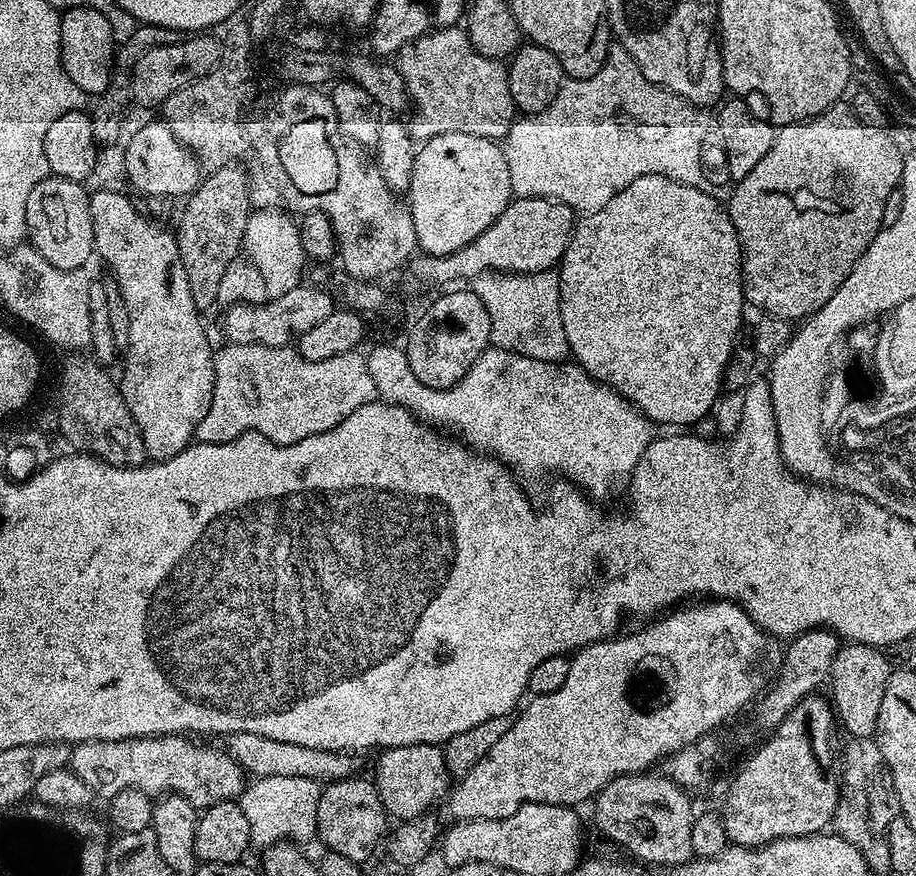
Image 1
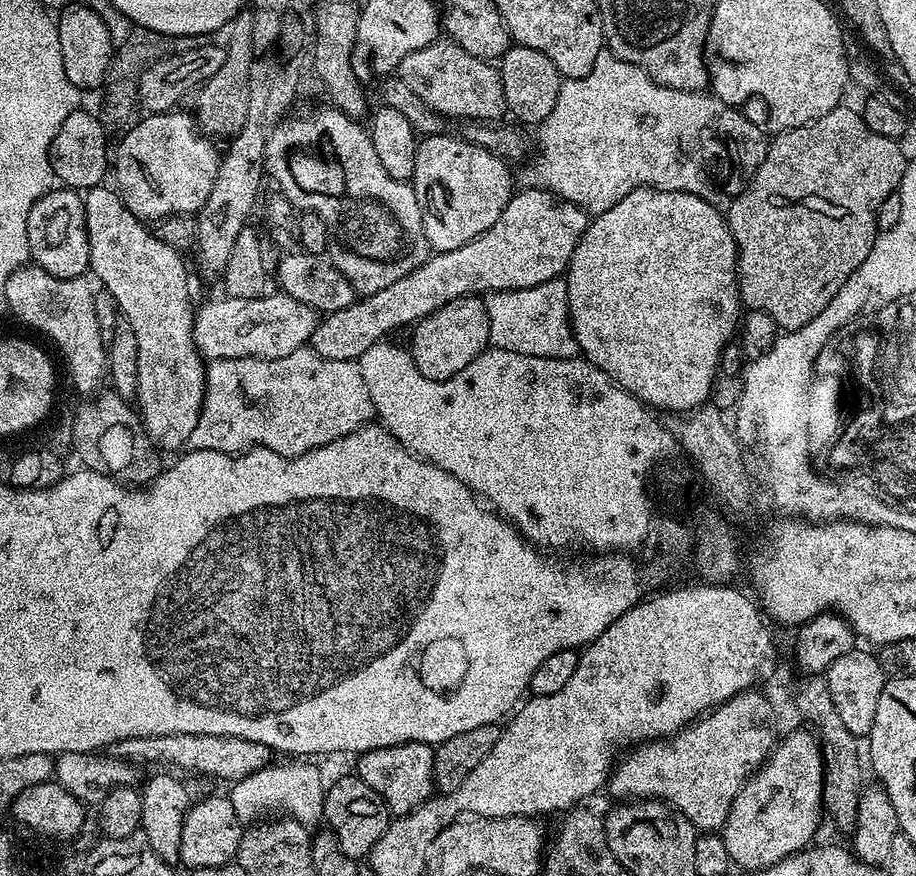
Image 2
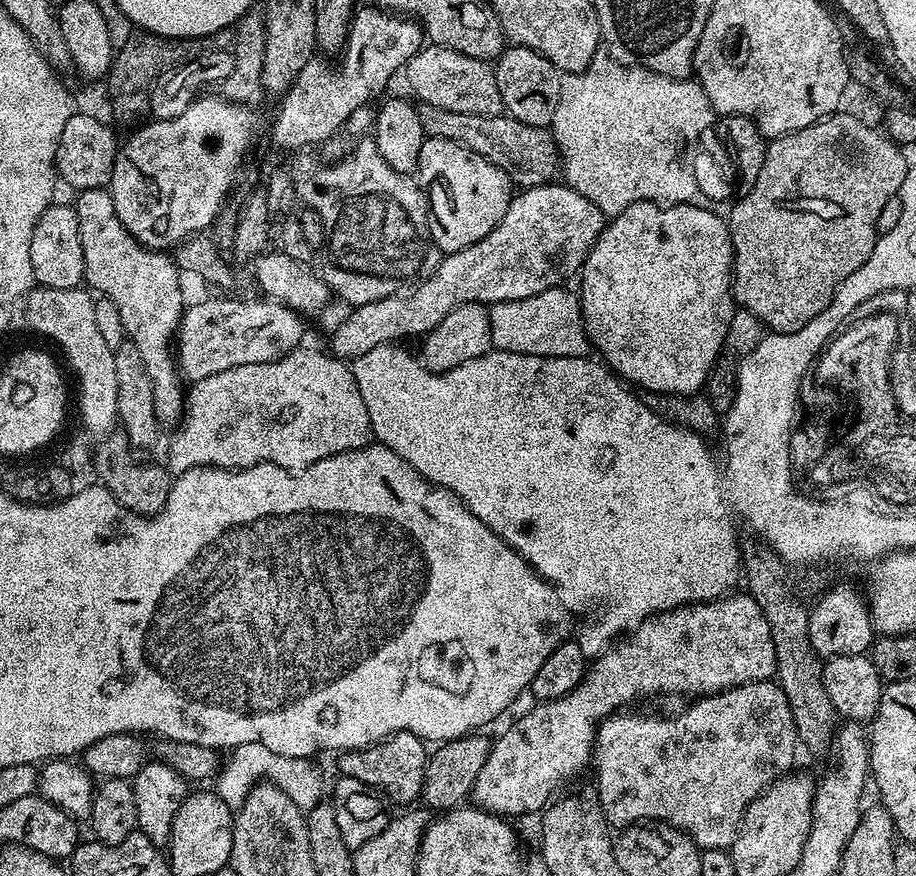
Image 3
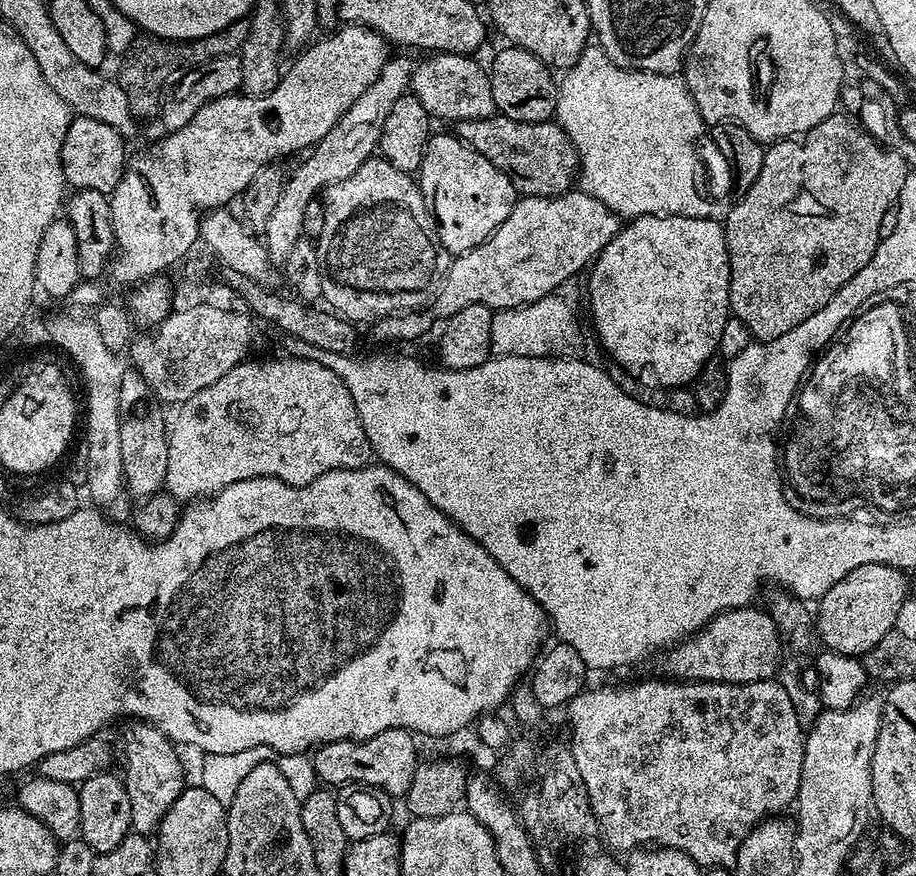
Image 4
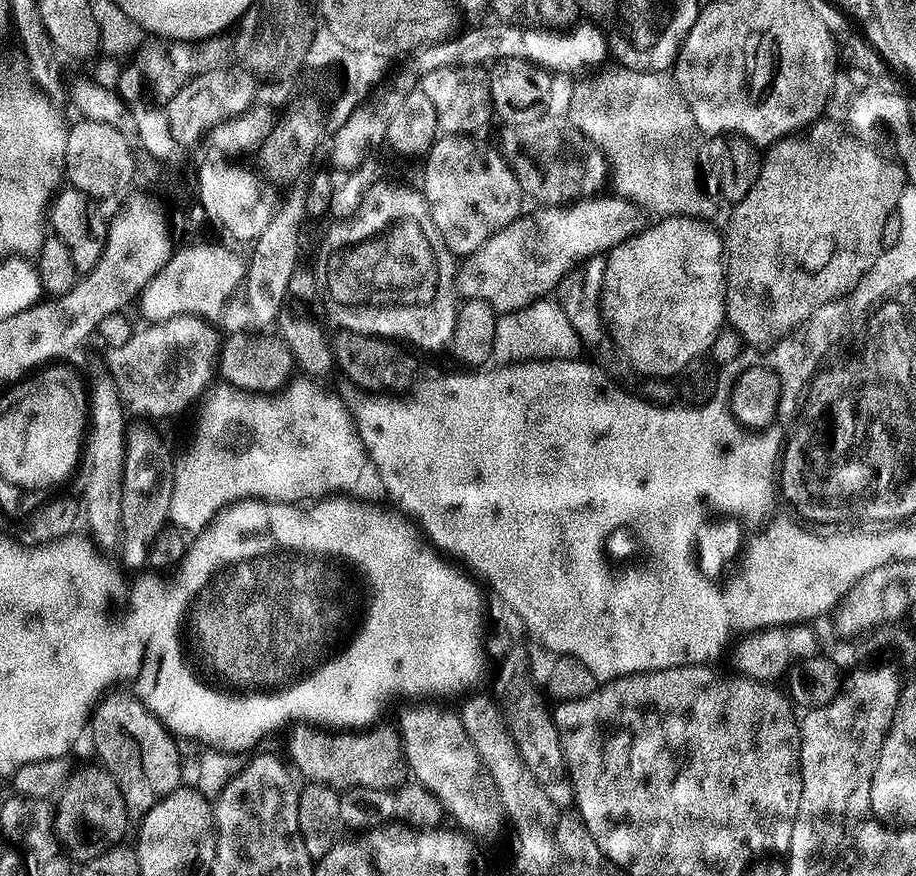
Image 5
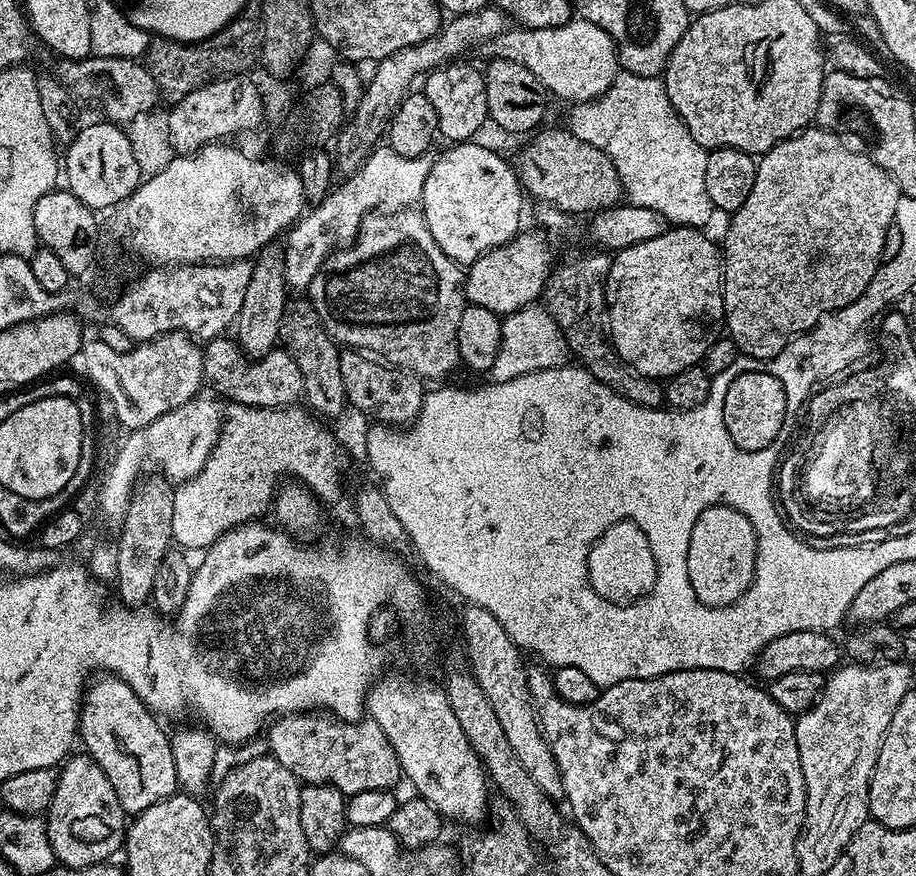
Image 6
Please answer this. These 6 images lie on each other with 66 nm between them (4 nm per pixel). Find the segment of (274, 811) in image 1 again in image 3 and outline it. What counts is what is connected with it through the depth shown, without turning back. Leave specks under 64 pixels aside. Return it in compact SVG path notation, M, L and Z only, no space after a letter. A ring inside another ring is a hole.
M244 743L233 749L229 756L230 758L225 759L217 773L214 790L230 809L237 810L241 807L253 786L261 778L277 785L303 812L312 809L323 799L322 774L314 764L316 762L309 757L290 758L289 755L276 754L262 743Z

